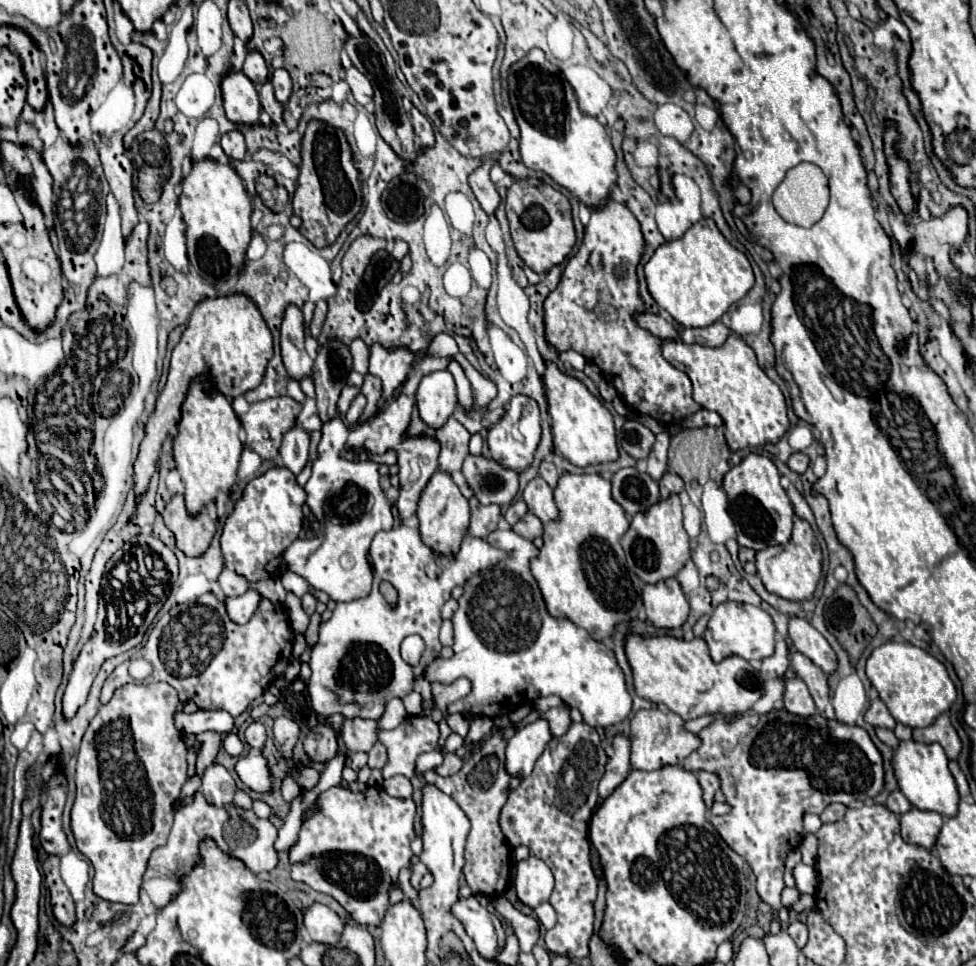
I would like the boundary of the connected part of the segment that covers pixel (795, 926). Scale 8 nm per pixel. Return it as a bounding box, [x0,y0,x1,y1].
[786,920,808,948]

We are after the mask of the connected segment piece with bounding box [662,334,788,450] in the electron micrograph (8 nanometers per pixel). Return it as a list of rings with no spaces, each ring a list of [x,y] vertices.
[[[730,334],[718,348],[662,340],[662,356],[672,366],[688,374],[694,386],[694,400],[702,404],[702,408],[714,410],[722,416],[726,428],[726,444],[730,450],[776,444],[788,430],[784,396],[780,388],[758,366],[756,354],[744,342],[744,338]]]

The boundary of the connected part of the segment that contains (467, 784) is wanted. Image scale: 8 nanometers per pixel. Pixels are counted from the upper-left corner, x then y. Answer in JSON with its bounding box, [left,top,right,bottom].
[424,732,510,896]

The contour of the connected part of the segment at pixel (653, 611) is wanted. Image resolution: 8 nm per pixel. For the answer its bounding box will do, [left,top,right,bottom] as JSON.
[642,578,688,628]

